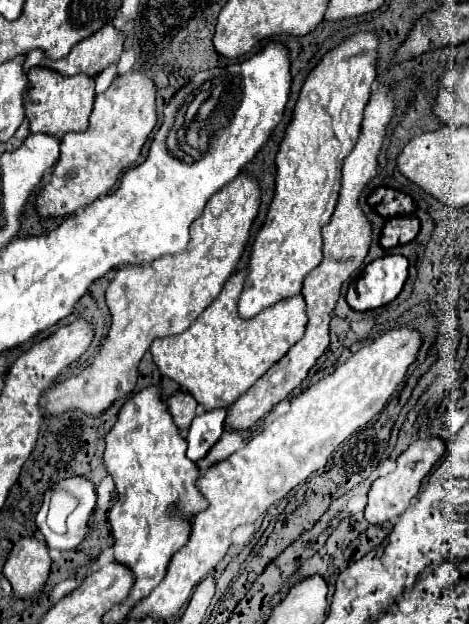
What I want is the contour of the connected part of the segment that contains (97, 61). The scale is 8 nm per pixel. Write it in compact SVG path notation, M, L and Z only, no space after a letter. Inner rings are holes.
M108 24L102 30L98 30L92 38L78 42L66 58L50 60L48 56L44 56L44 50L30 50L24 70L30 70L32 66L42 66L52 68L64 76L88 74L94 78L104 68L118 62L124 48L124 40L126 36L112 24Z

